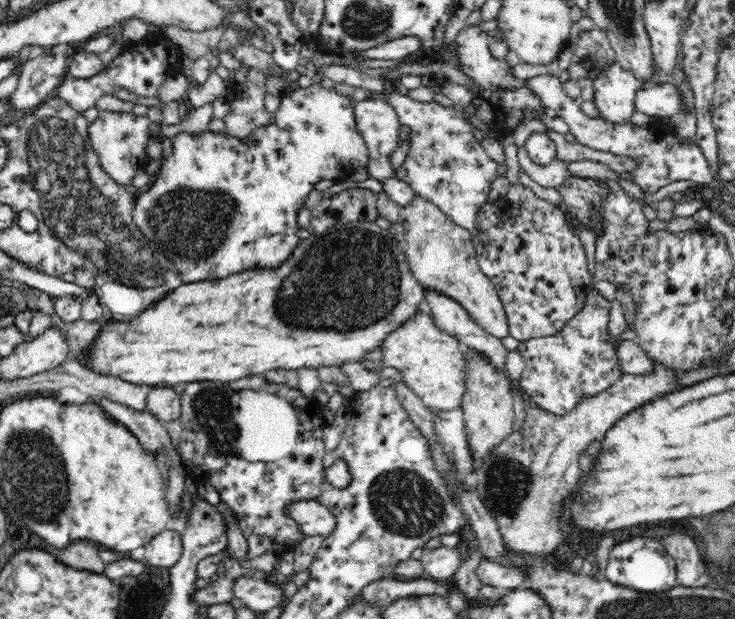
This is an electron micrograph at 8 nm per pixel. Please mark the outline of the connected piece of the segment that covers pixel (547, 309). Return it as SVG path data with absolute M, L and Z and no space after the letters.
M517 182L511 185L508 194L496 201L481 204L475 226L477 237L471 243L478 266L494 285L502 301L508 335L513 339L520 342L556 336L586 306L587 293L596 280L588 271L584 246L560 207L538 197L530 187Z

